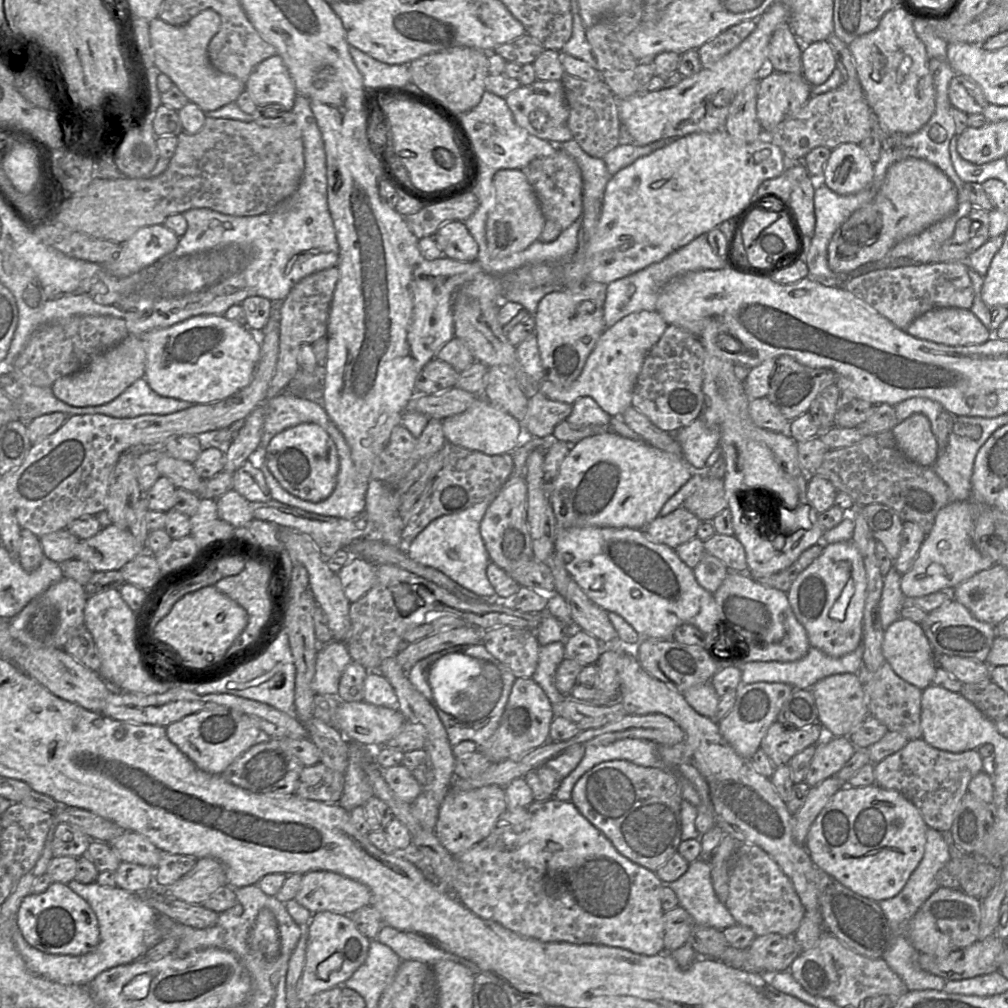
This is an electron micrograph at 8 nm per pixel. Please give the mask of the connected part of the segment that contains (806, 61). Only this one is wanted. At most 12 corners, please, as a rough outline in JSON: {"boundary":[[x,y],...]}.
{"boundary":[[826,40],[805,45],[802,74],[811,86],[836,67]]}

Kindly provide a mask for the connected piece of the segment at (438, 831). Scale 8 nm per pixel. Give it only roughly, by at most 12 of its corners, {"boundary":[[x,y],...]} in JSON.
{"boundary":[[451,785],[434,832],[456,855],[506,810],[504,787]]}

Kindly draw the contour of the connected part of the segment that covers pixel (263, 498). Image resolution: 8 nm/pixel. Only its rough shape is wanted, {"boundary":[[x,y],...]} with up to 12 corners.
{"boundary":[[246,461],[233,489],[250,503],[272,499],[264,474]]}

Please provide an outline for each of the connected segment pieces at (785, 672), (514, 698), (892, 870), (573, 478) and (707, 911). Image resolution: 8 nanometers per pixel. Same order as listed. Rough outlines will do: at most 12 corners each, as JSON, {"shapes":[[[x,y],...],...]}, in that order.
{"shapes":[[[864,646],[832,657],[810,647],[796,661],[741,665],[741,683],[810,689],[821,679],[857,674]],[[516,678],[497,730],[478,751],[492,763],[549,741],[552,704]],[[876,784],[844,786],[804,846],[817,868],[880,902],[919,865],[928,828]],[[613,430],[571,446],[559,528],[644,529],[694,474]],[[709,859],[665,885],[696,925],[736,924],[714,891]]]}

